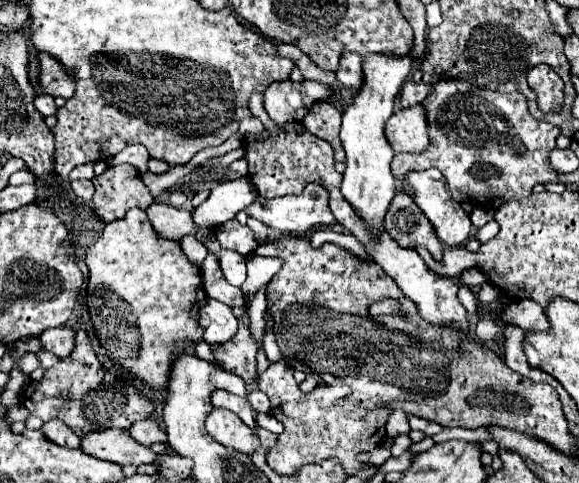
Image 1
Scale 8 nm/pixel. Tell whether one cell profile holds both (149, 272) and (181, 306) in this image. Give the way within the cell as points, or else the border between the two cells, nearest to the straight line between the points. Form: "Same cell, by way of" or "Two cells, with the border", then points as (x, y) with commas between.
Same cell, by way of (164, 267)

